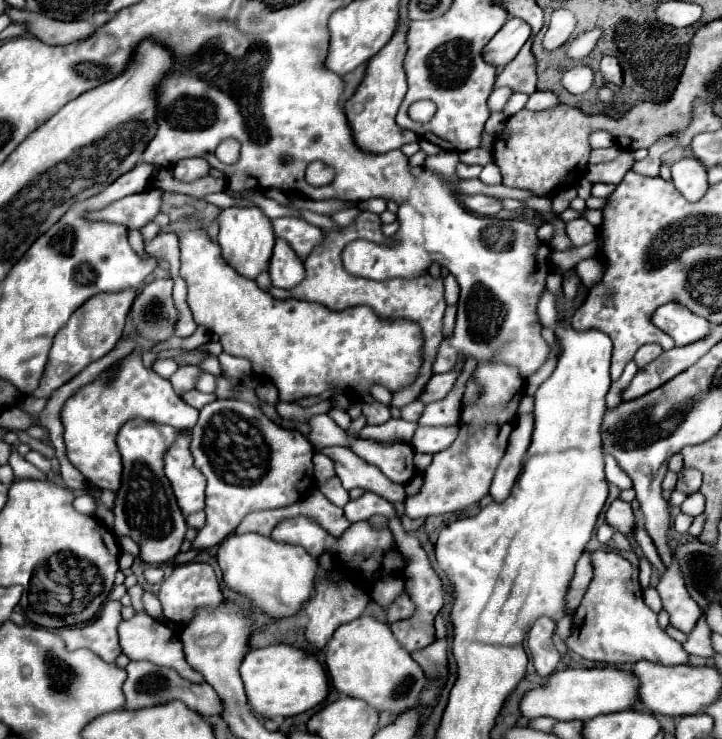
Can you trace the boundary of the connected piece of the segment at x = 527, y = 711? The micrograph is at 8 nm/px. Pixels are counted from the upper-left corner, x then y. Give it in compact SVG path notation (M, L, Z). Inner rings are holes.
M566 667L562 671L554 671L548 681L536 689L524 693L520 701L520 711L524 717L554 717L560 721L588 721L596 715L616 713L630 709L636 699L636 677L628 671L620 671L614 667L604 669L572 669Z

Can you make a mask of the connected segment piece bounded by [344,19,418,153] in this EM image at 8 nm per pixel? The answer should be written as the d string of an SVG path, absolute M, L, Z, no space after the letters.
M398 19L392 39L382 47L380 53L376 53L368 61L362 83L358 85L354 95L344 103L344 113L352 129L354 143L358 145L358 149L366 153L388 153L392 149L400 149L406 143L418 141L418 135L402 133L402 127L398 127L394 121L398 107L406 95L406 75L404 75L404 55L408 53L406 29L408 21Z

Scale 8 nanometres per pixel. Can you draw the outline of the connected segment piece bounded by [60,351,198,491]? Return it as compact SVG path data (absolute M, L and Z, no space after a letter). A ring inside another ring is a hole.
M138 351L124 357L118 367L106 369L96 383L88 383L76 391L62 409L62 425L64 425L64 443L68 461L98 489L118 491L122 479L120 451L116 447L116 435L128 419L148 419L154 423L172 425L176 429L190 431L196 425L198 409L190 407L182 401L172 389L172 383L152 369L146 369L142 363L142 355ZM108 403L112 403L112 411L108 411Z

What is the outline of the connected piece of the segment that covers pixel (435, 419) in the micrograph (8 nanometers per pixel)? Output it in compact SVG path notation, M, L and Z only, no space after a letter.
M468 359L454 389L448 393L446 399L438 401L438 403L430 403L426 405L424 409L424 415L418 419L418 425L422 427L440 427L440 425L456 425L458 421L458 405L460 405L460 399L464 395L466 383L469 380L471 374L476 367L476 359Z

